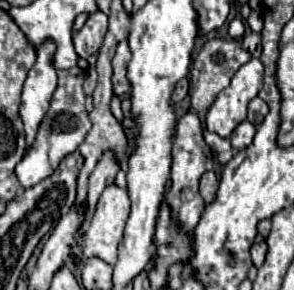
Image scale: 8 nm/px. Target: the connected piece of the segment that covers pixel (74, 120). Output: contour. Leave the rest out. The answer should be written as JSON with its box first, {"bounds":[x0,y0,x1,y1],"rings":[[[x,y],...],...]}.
{"bounds":[16,66,92,188],"rings":[[[78,66],[72,68],[72,70],[58,70],[58,88],[54,92],[50,110],[48,110],[46,118],[40,124],[40,130],[38,130],[34,146],[22,158],[22,162],[16,166],[16,176],[18,176],[20,184],[22,184],[22,188],[30,188],[30,186],[38,184],[40,180],[48,178],[56,170],[60,160],[66,154],[74,152],[82,144],[84,136],[88,134],[92,124],[90,124],[88,112],[84,108],[82,82],[84,82],[84,72]]]}

